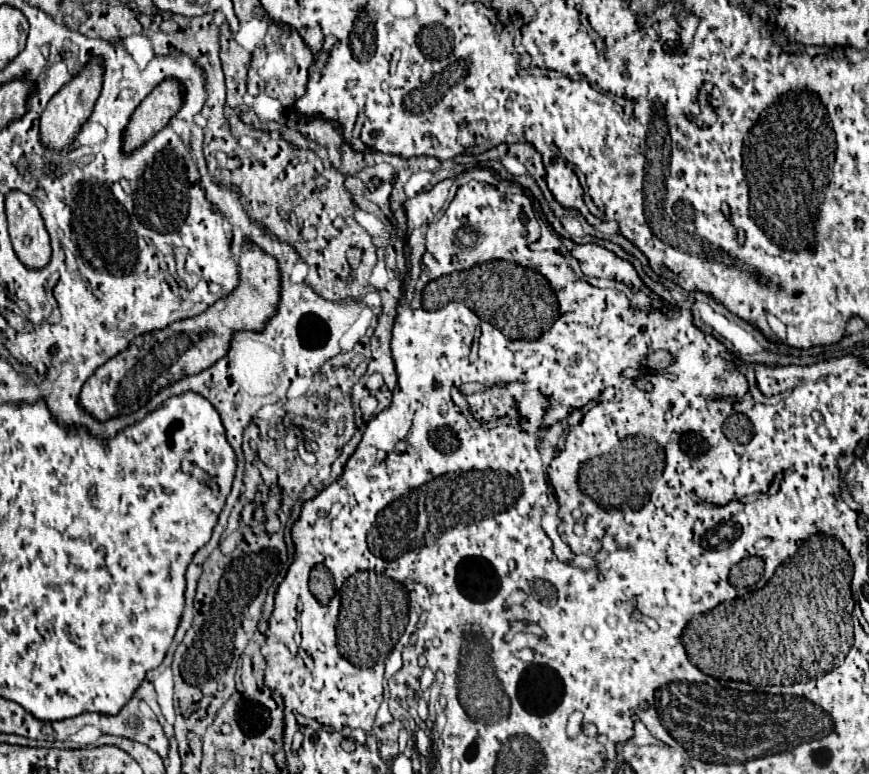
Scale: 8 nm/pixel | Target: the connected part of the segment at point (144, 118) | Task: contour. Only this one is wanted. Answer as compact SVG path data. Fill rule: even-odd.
M176 78L160 82L136 108L126 132L124 150L130 152L160 132L184 102L184 86Z

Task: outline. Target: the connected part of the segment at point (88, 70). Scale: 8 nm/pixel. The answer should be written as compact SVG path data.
M92 56L92 60L68 82L54 94L54 98L48 102L42 118L40 118L40 136L42 142L54 150L62 150L68 146L84 126L84 122L90 118L94 102L102 90L102 76L104 76L104 62L100 56Z

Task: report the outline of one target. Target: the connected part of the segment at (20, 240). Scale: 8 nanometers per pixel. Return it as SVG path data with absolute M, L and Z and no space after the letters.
M10 190L4 198L8 232L14 252L28 268L44 268L50 262L50 240L34 200L22 190Z

